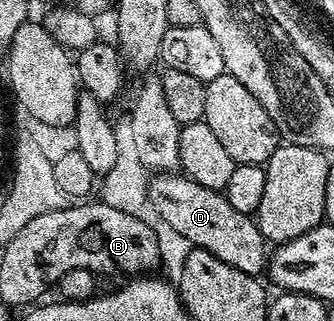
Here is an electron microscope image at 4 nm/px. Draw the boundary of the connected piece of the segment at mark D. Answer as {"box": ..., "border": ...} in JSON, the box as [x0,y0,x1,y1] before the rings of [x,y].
{"box":[148,173,270,277],"border":[[[156,173],[148,181],[149,199],[171,228],[182,233],[193,247],[205,247],[218,261],[242,269],[242,273],[260,277],[265,274],[270,247],[258,229],[255,218],[238,213],[221,192],[195,183],[183,173]]]}

